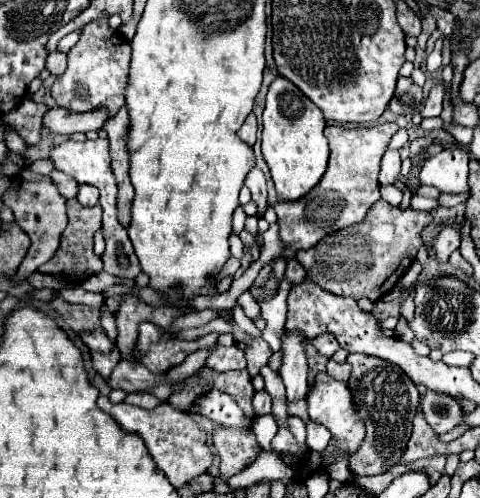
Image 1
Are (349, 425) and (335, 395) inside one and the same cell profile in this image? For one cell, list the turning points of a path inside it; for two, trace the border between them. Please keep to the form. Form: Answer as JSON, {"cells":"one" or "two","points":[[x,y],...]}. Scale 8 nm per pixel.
{"cells":"one","points":[[335,413]]}

